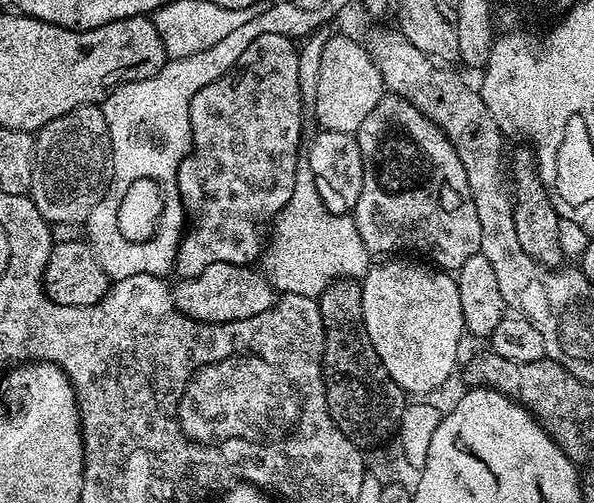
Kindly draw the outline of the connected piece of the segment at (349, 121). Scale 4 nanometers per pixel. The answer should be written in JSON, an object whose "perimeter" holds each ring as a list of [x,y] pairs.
{"perimeter":[[[332,34],[321,54],[321,69],[317,76],[317,97],[313,112],[318,126],[324,131],[355,135],[361,121],[365,121],[365,117],[377,109],[377,101],[381,101],[383,94],[383,78],[366,46],[347,35]]]}

